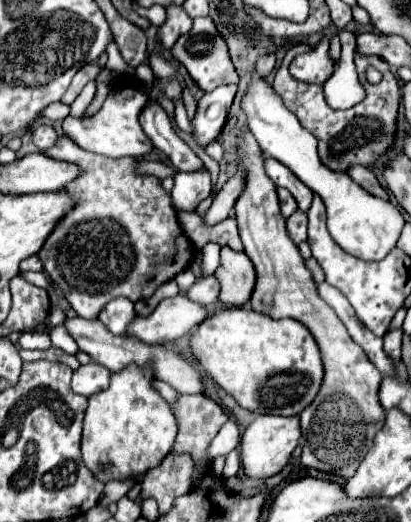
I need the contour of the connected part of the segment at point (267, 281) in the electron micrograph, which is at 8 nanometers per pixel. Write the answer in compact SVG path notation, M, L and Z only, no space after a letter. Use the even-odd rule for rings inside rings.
M245 129L239 137L237 151L239 167L245 171L245 187L237 197L235 217L245 253L251 257L257 271L257 285L251 297L251 307L253 311L273 319L293 317L301 321L307 329L313 331L313 337L317 339L323 355L323 387L315 397L315 403L311 403L311 407L299 415L303 433L301 465L349 479L373 445L379 427L385 423L385 409L379 403L379 385L383 377L367 359L365 351L361 351L361 347L347 335L347 329L339 317L317 295L317 285L311 277L311 271L305 267L305 259L287 233L285 217L279 209L277 187L263 169L263 151L249 129Z

